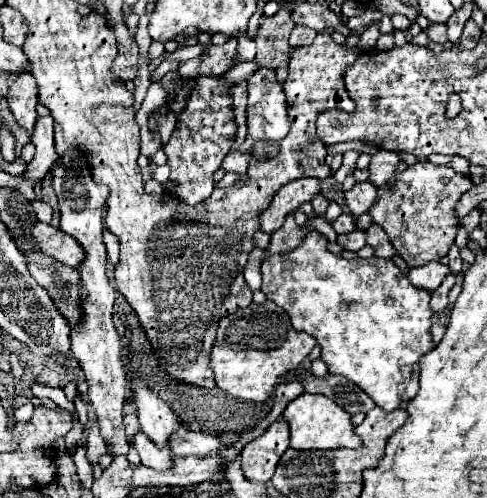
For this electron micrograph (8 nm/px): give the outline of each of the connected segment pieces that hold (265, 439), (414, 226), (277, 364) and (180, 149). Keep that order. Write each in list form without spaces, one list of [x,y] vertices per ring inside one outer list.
[[[279,416],[261,436],[251,440],[241,452],[243,474],[253,482],[269,482],[279,458],[289,448],[289,424]]]
[[[417,162],[403,174],[395,174],[393,190],[379,192],[369,214],[373,216],[373,222],[387,232],[391,244],[407,266],[423,266],[447,256],[457,234],[455,204],[471,186],[467,174],[459,174],[449,166]]]
[[[269,300],[265,304],[249,304],[219,322],[211,352],[211,370],[215,372],[217,386],[227,394],[241,400],[265,402],[279,384],[279,378],[297,368],[315,344],[313,336],[297,332],[291,326],[287,312],[277,304]]]
[[[213,76],[197,78],[195,90],[187,98],[187,106],[179,116],[177,130],[171,134],[163,152],[171,168],[171,180],[177,182],[175,194],[185,204],[197,204],[211,196],[215,182],[213,174],[221,166],[221,160],[231,150],[237,126],[233,116],[233,98],[229,96],[229,84],[219,82]]]

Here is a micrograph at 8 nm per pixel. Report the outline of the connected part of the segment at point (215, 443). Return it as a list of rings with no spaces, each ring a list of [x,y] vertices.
[[[185,426],[171,436],[171,452],[175,456],[209,456],[223,448],[227,448],[227,444],[223,444],[217,436],[185,430]]]

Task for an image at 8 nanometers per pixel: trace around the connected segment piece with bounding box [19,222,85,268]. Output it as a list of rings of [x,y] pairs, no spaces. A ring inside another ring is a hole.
[[[37,222],[31,230],[31,236],[35,236],[35,246],[29,246],[29,244],[23,244],[19,248],[39,248],[43,250],[45,254],[57,258],[59,262],[67,264],[67,266],[73,266],[73,268],[79,268],[79,264],[83,262],[83,248],[81,244],[67,236],[61,228],[53,226],[53,224],[43,224],[43,222]]]

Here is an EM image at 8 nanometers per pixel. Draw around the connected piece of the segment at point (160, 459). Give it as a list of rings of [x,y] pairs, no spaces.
[[[137,432],[133,436],[133,448],[137,450],[143,466],[149,466],[149,468],[155,468],[155,470],[167,470],[167,468],[173,466],[171,452],[169,450],[159,450],[149,440],[149,436],[143,434],[143,432]]]

